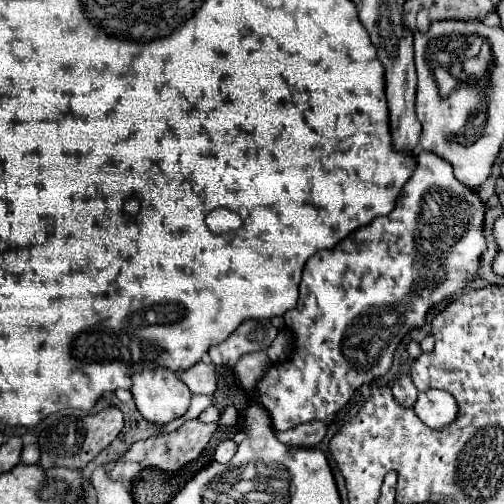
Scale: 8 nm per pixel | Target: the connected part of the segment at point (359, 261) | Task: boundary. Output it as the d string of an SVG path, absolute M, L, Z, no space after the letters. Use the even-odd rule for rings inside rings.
M421 151L419 157L417 157L417 169L413 173L413 177L405 183L397 203L395 203L395 209L387 215L387 217L377 217L371 225L367 227L361 227L359 231L351 233L347 239L343 239L335 249L331 251L319 251L317 255L313 255L305 269L303 269L303 281L299 287L299 303L285 313L285 327L293 333L293 355L291 359L287 361L281 361L281 363L273 363L269 367L269 371L263 375L263 379L259 381L259 391L255 393L255 399L259 397L259 403L269 409L269 413L273 415L273 427L277 431L287 431L287 429L293 429L301 423L309 423L309 421L323 421L327 425L333 423L335 419L335 413L341 411L347 401L351 399L353 391L383 377L389 369L391 369L391 361L393 361L393 353L397 349L397 345L403 341L403 337L411 331L411 329L417 329L417 327L425 327L425 317L429 313L431 307L439 305L443 299L463 291L471 281L479 279L479 263L481 263L481 255L483 251L487 251L487 243L485 241L485 235L483 235L483 219L485 219L485 205L483 201L479 199L477 191L475 189L467 189L467 185L463 185L455 175L453 175L453 169L451 169L451 163L449 161L443 161L441 157L437 157L435 153L427 153L427 151ZM421 251L429 253L429 255L435 255L441 261L443 265L443 277L441 275L429 275L429 267L421 263Z

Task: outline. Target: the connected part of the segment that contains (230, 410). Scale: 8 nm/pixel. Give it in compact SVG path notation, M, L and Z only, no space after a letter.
M231 405L223 410L221 413L221 419L217 421L217 425L219 425L219 427L233 427L233 425L237 423L238 418L239 413L237 409Z

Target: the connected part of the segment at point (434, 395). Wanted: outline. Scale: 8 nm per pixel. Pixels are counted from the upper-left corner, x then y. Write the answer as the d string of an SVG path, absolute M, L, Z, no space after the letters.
M425 391L419 393L419 399L415 403L415 415L431 429L441 429L455 421L457 415L457 403L453 395L445 391Z

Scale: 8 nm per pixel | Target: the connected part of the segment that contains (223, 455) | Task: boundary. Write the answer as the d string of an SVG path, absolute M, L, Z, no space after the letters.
M231 439L219 443L219 447L217 447L217 451L215 451L215 461L227 463L227 461L235 455L235 449L237 449L237 445L235 445Z

